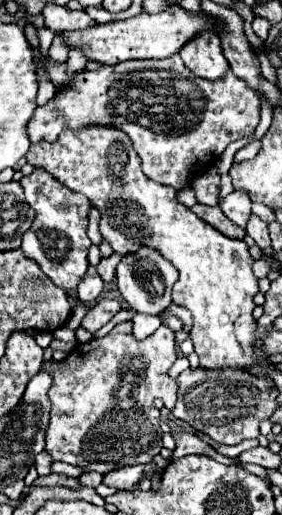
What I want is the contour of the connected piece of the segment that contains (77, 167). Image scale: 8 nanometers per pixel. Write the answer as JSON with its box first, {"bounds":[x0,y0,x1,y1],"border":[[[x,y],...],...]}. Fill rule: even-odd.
{"bounds":[27,125,259,369],"border":[[[87,125],[79,131],[65,129],[53,143],[43,141],[31,145],[27,151],[27,163],[43,167],[63,185],[83,193],[89,199],[91,205],[95,205],[101,211],[101,235],[111,243],[111,247],[117,253],[127,255],[131,251],[137,251],[137,247],[145,243],[159,249],[161,255],[175,265],[175,269],[179,271],[179,279],[173,287],[173,303],[193,313],[193,329],[189,337],[193,339],[195,353],[203,369],[251,369],[259,365],[255,353],[257,323],[251,315],[255,307],[253,297],[259,291],[259,287],[257,277],[251,271],[253,257],[249,255],[249,247],[245,245],[245,241],[229,239],[223,233],[215,231],[211,225],[199,221],[187,207],[183,207],[175,199],[177,191],[173,187],[153,183],[141,171],[141,159],[135,153],[129,135],[111,125]]]}

